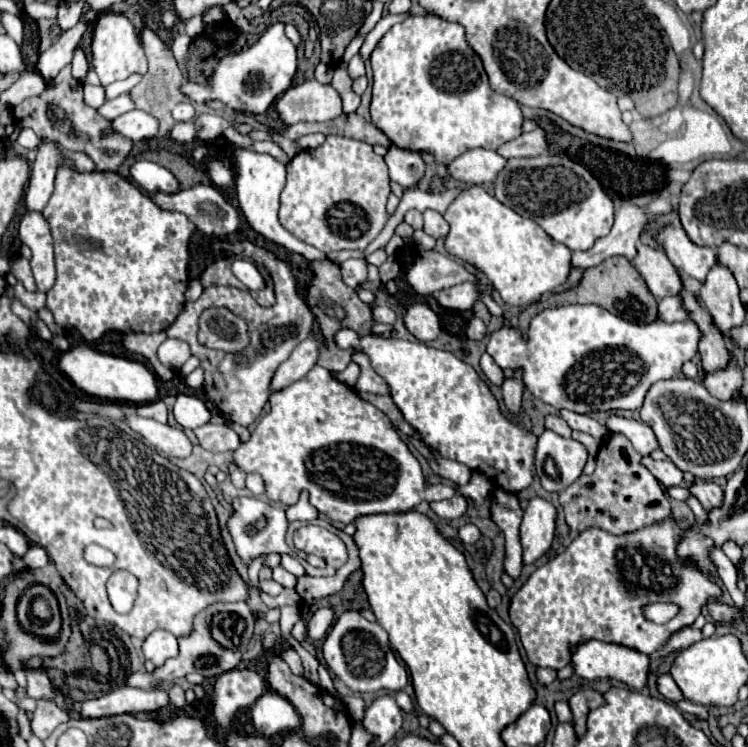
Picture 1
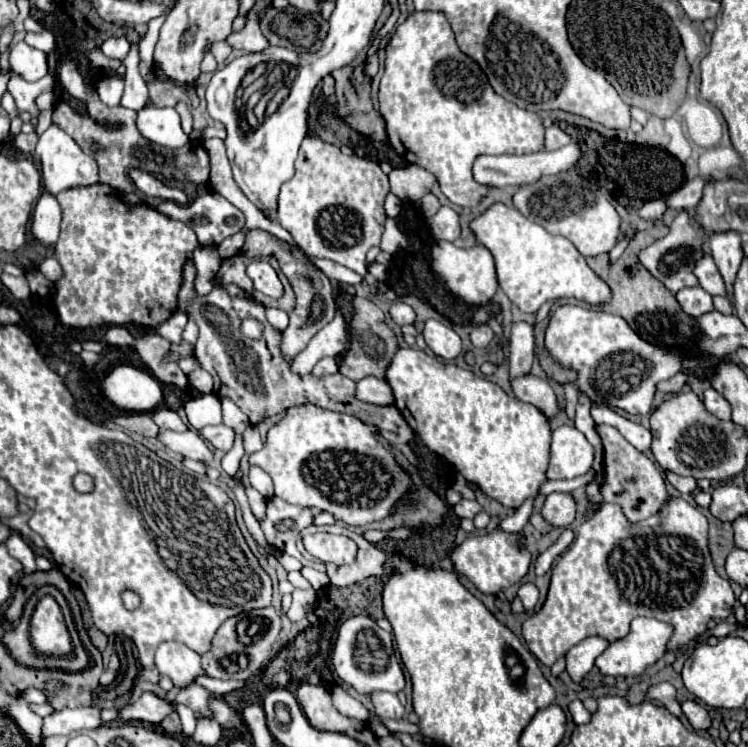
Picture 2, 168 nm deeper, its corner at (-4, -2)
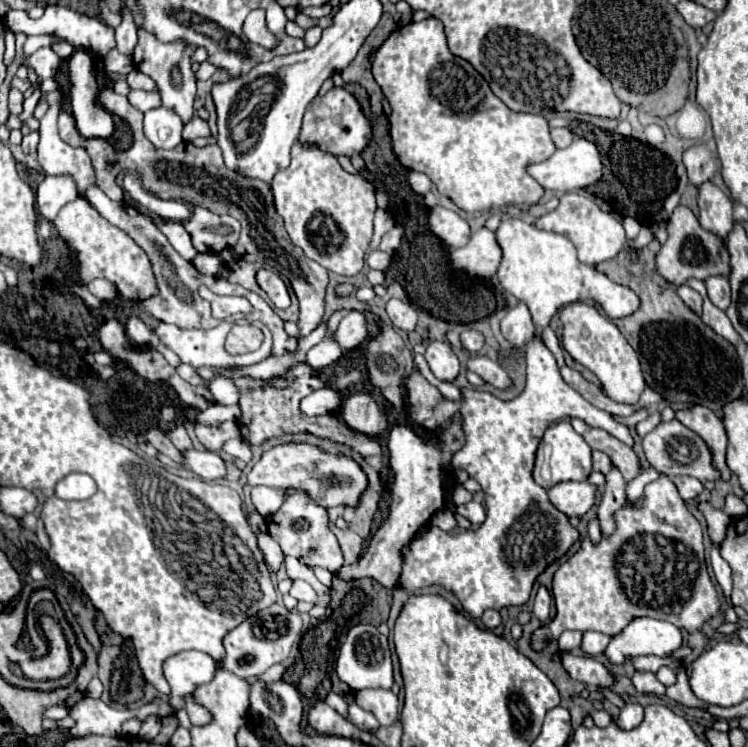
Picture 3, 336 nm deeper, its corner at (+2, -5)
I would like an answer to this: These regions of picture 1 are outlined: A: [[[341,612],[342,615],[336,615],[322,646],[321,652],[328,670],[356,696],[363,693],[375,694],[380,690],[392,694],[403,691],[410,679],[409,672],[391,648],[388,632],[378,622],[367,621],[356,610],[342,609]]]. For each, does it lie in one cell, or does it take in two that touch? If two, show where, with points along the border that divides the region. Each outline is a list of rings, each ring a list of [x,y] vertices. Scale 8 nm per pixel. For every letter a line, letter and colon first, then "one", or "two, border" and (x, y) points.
A: one

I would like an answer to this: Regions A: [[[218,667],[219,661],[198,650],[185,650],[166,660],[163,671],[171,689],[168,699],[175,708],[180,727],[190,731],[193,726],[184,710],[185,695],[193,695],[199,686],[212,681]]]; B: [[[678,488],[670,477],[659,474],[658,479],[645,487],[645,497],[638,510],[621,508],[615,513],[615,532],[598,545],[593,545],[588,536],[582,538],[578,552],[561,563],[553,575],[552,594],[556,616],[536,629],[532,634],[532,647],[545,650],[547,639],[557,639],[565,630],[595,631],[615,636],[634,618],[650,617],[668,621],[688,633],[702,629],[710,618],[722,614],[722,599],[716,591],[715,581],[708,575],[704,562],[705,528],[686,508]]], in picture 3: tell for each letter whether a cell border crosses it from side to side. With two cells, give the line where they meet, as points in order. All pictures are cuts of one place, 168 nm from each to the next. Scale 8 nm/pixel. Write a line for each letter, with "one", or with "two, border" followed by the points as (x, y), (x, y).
A: one
B: one

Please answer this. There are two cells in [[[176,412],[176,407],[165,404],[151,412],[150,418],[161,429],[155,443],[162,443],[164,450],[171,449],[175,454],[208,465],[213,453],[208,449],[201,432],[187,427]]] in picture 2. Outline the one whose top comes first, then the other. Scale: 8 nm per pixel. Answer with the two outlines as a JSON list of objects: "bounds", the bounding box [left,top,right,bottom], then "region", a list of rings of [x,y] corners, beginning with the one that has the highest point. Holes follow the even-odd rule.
[{"bounds":[150,404,189,432],"region":[[[164,404],[159,406],[154,412],[151,412],[150,418],[161,430],[172,430],[176,432],[187,431],[189,427],[184,424],[176,412],[176,407]]]},{"bounds":[155,428,213,465],"region":[[[192,428],[183,432],[160,430],[155,438],[155,443],[162,443],[164,450],[171,449],[175,454],[207,465],[213,459],[213,453],[208,449],[201,432]]]}]

